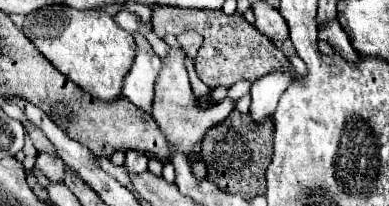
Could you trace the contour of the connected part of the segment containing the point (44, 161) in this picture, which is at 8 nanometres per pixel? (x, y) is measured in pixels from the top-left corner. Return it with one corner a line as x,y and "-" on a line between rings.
38,153
36,157
36,167
50,179
50,181
62,181
62,173
64,173
64,163
62,159
48,155
48,153

